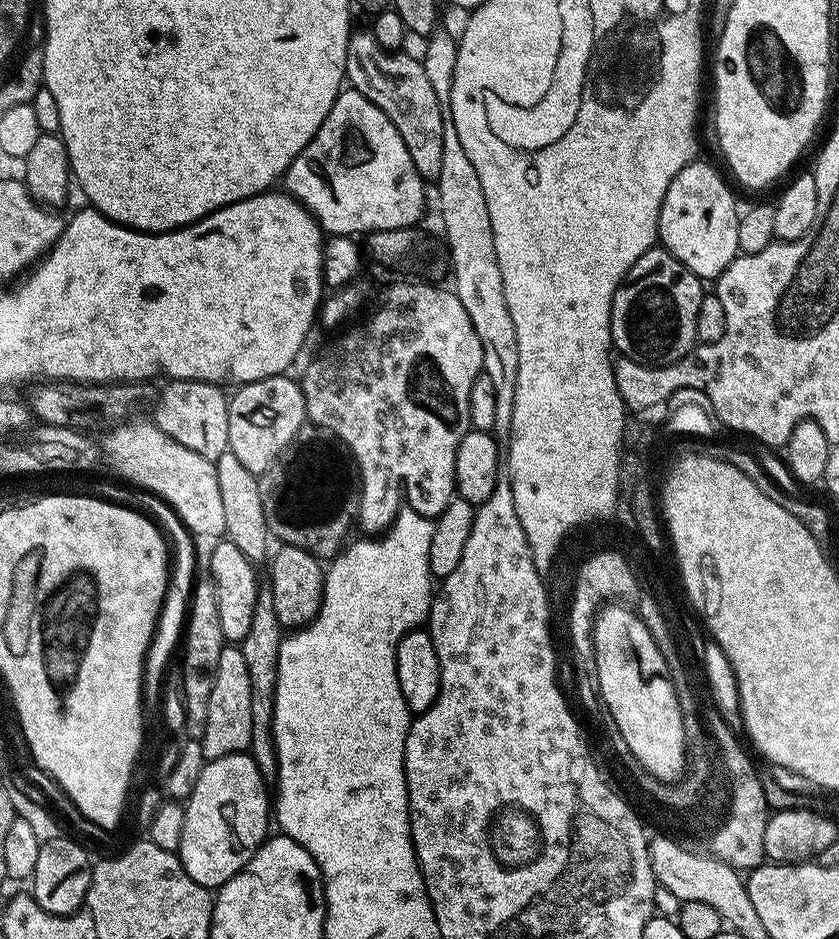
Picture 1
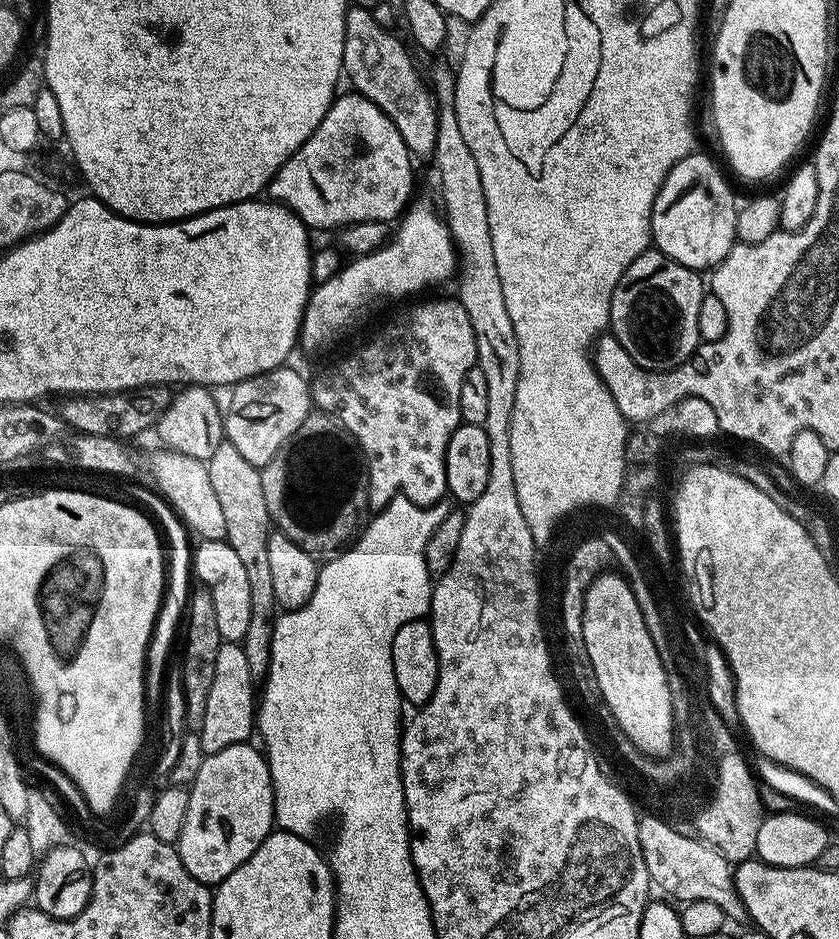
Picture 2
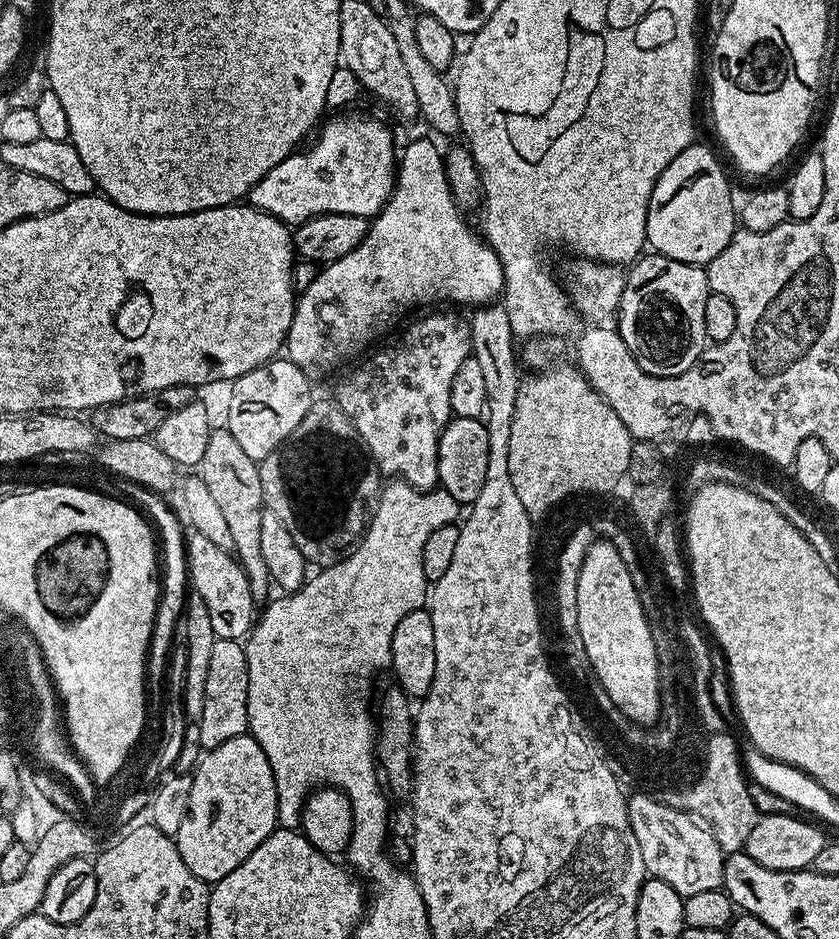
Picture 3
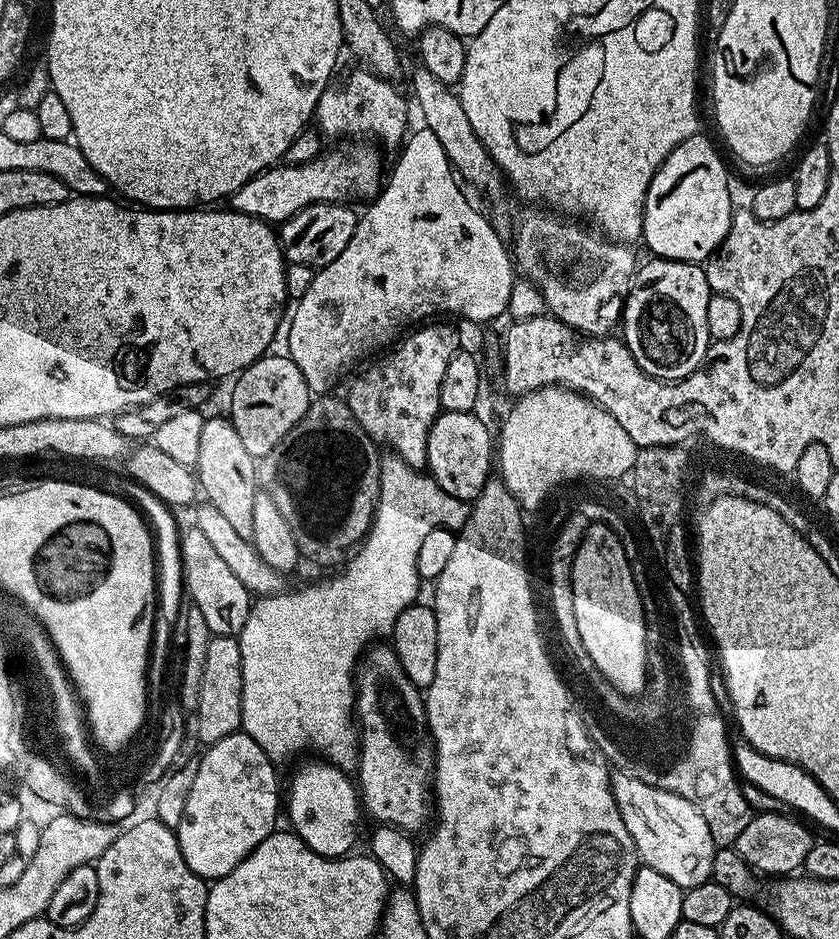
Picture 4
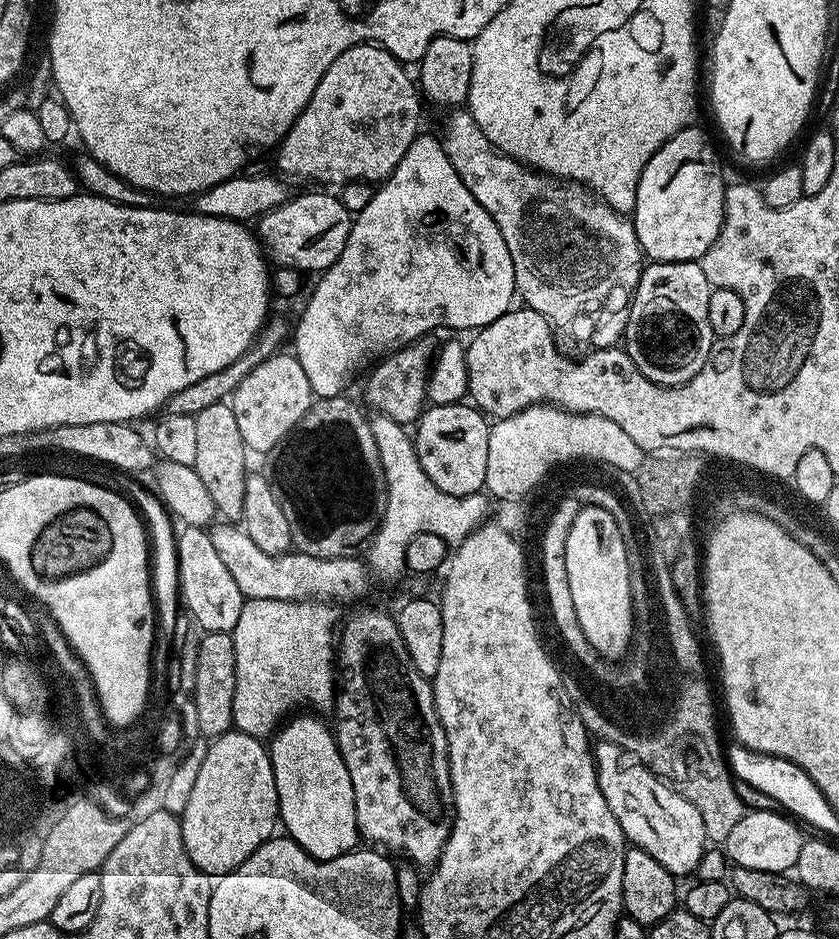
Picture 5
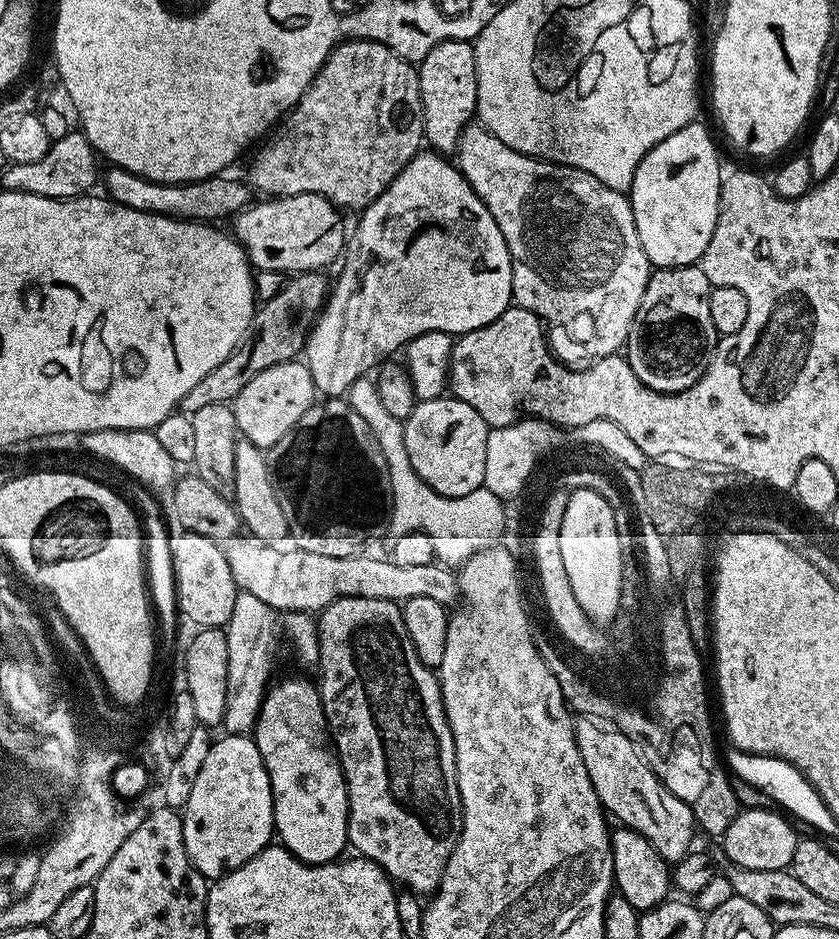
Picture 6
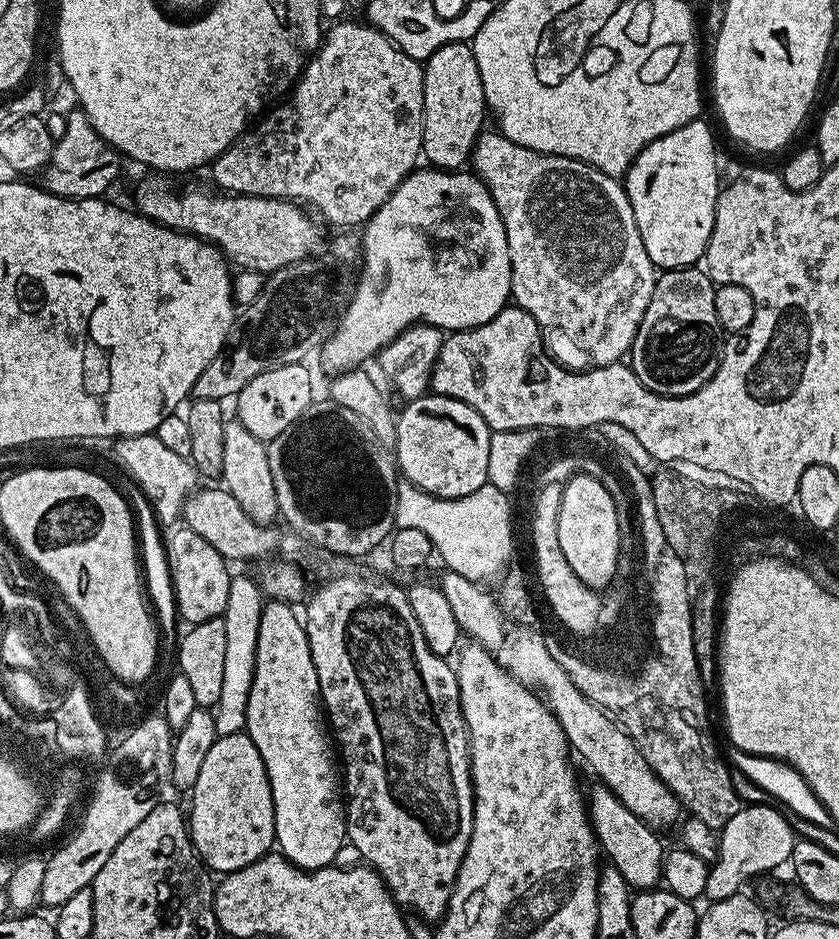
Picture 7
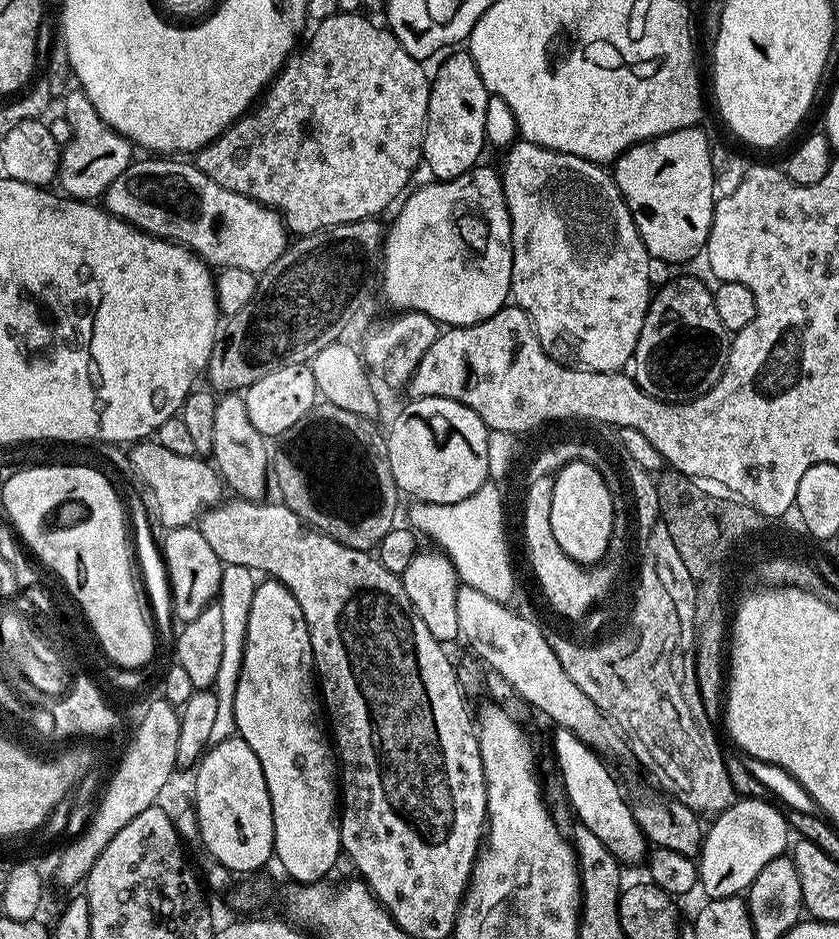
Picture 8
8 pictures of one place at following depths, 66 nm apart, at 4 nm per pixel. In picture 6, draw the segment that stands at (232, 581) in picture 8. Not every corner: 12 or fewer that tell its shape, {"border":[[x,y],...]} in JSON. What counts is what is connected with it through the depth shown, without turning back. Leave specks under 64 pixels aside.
{"border":[[237,591],[226,626],[225,733],[256,727],[273,679],[275,608]]}

